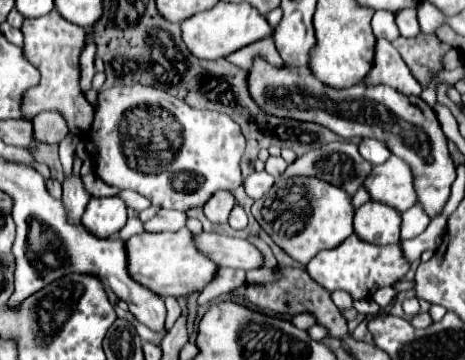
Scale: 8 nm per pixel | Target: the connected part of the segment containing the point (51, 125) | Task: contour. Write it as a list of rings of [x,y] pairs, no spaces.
[[[43,111],[33,117],[33,135],[37,143],[53,145],[59,143],[67,133],[69,129],[65,127],[65,121],[57,111]]]

